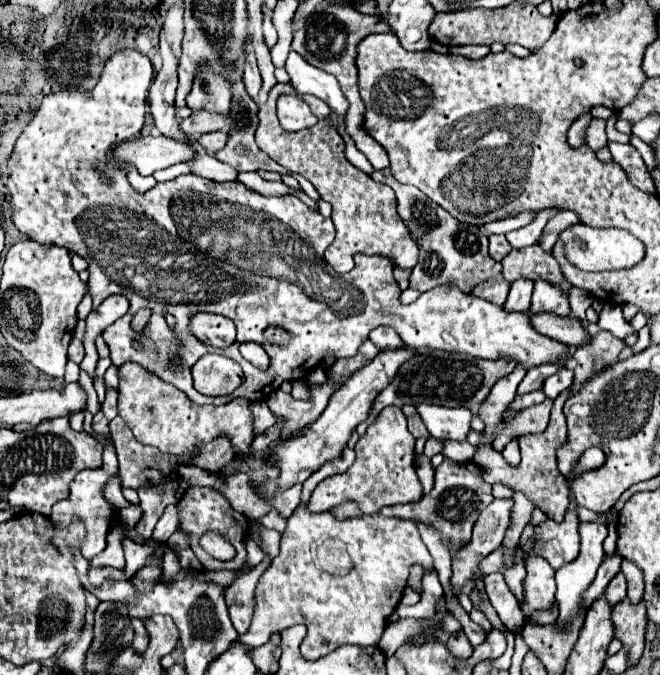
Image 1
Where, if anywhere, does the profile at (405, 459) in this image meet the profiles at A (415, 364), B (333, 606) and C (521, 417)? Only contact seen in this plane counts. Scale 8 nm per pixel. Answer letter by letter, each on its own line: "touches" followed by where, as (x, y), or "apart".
A: touches (387, 406)
B: touches (316, 513)
C: apart

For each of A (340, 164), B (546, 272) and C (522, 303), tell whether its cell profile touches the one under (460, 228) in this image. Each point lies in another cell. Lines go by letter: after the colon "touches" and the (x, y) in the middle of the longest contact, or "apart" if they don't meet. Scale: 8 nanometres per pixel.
A: touches (398, 215)
B: touches (503, 275)
C: touches (507, 294)

